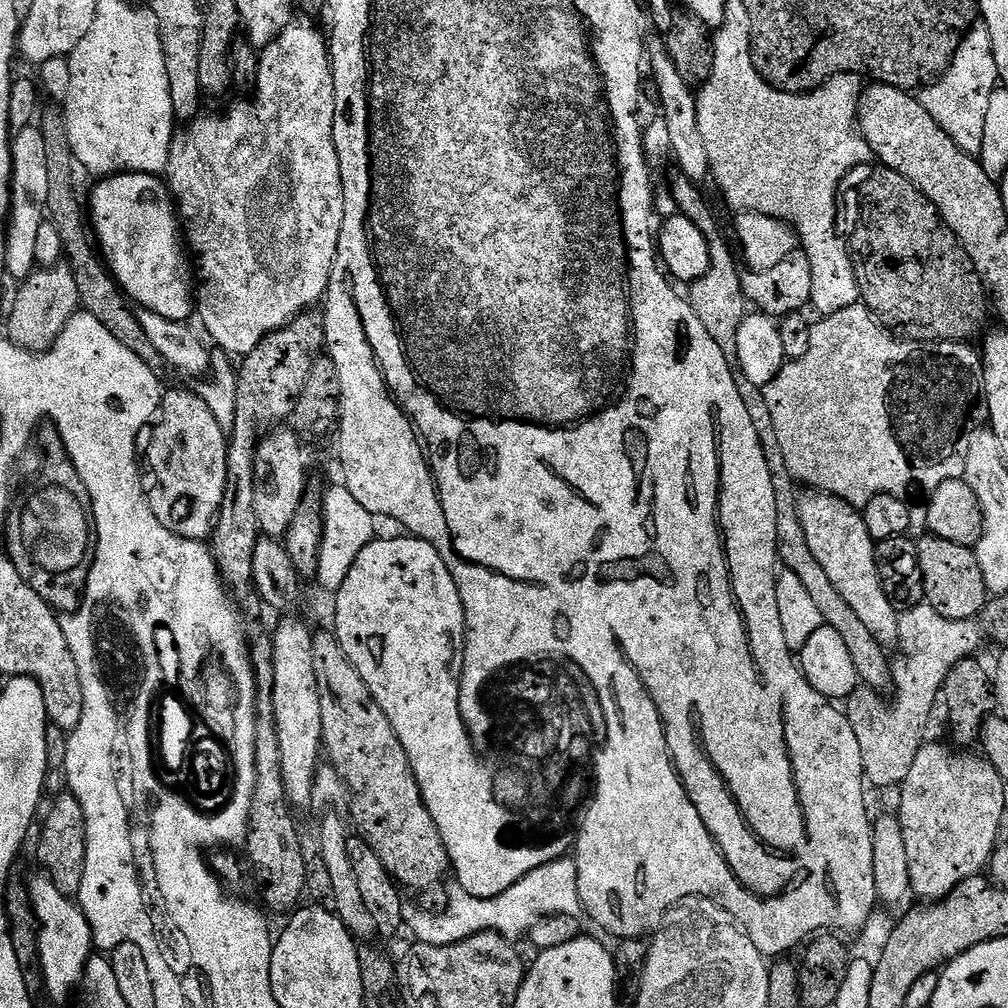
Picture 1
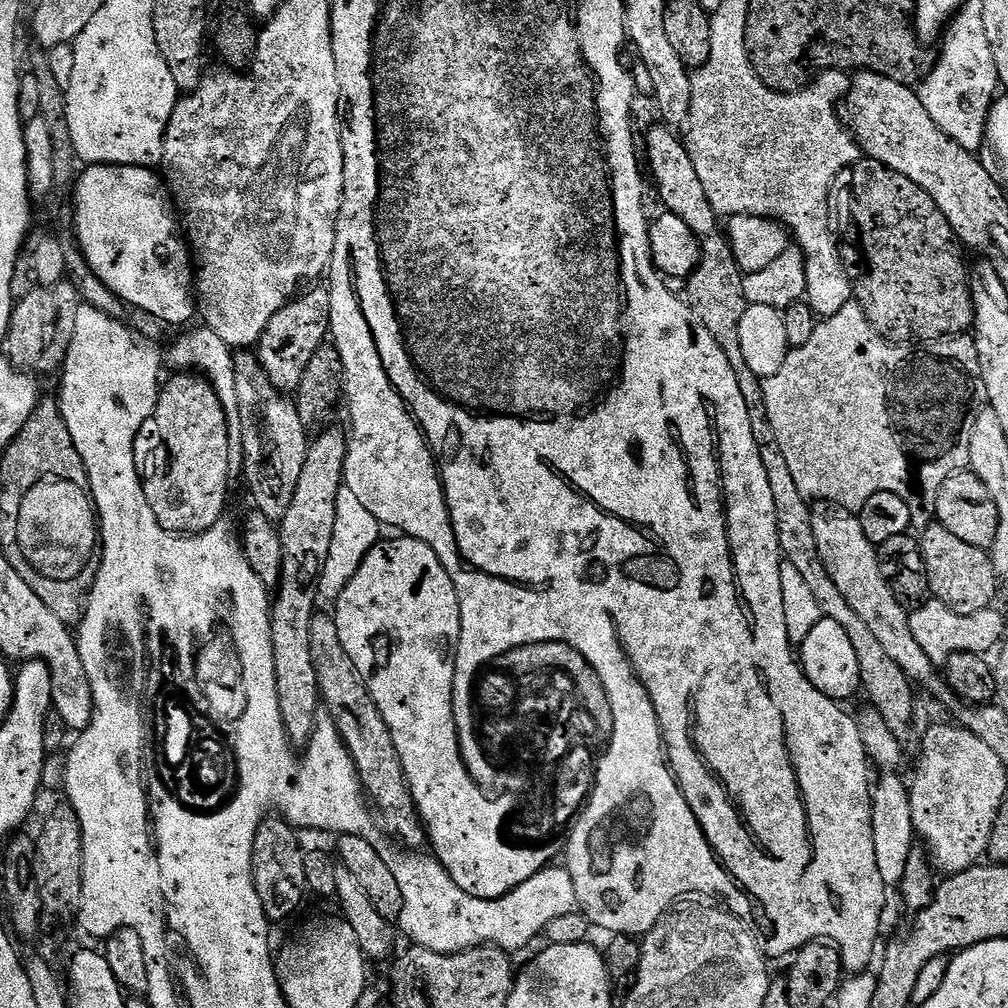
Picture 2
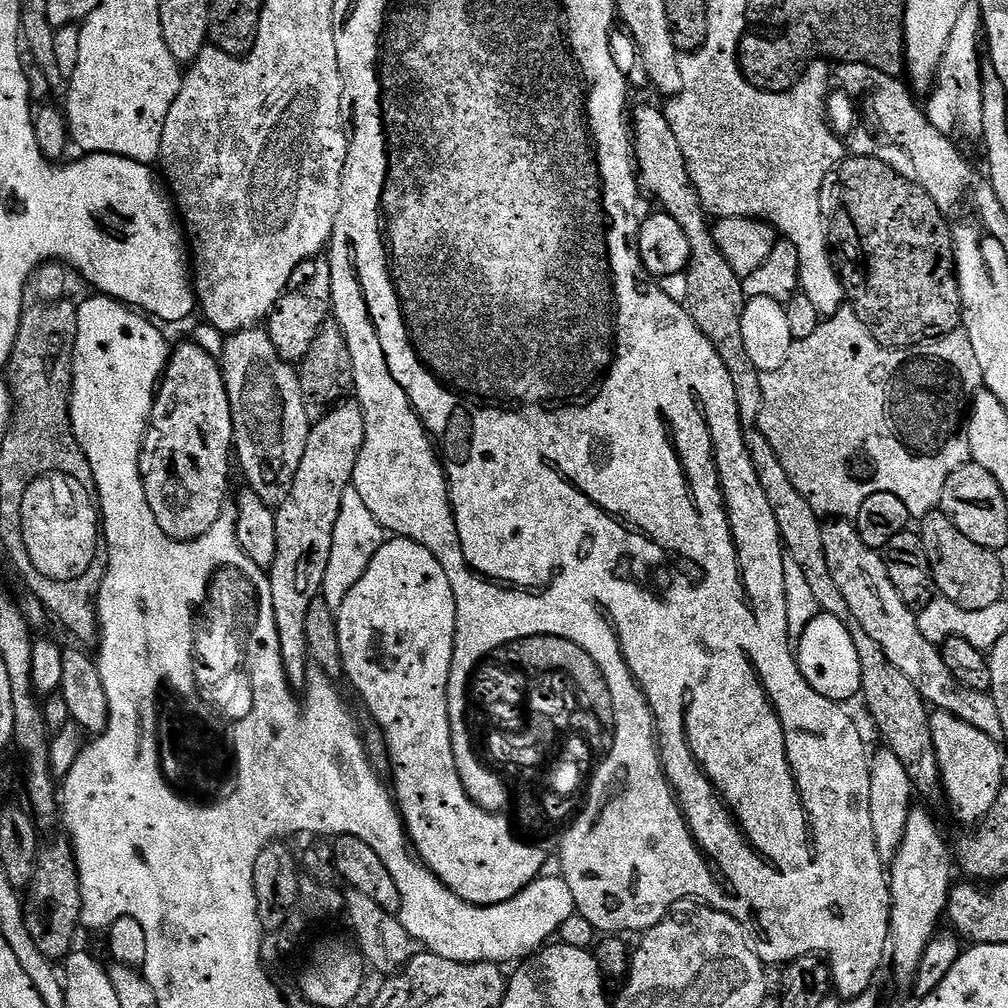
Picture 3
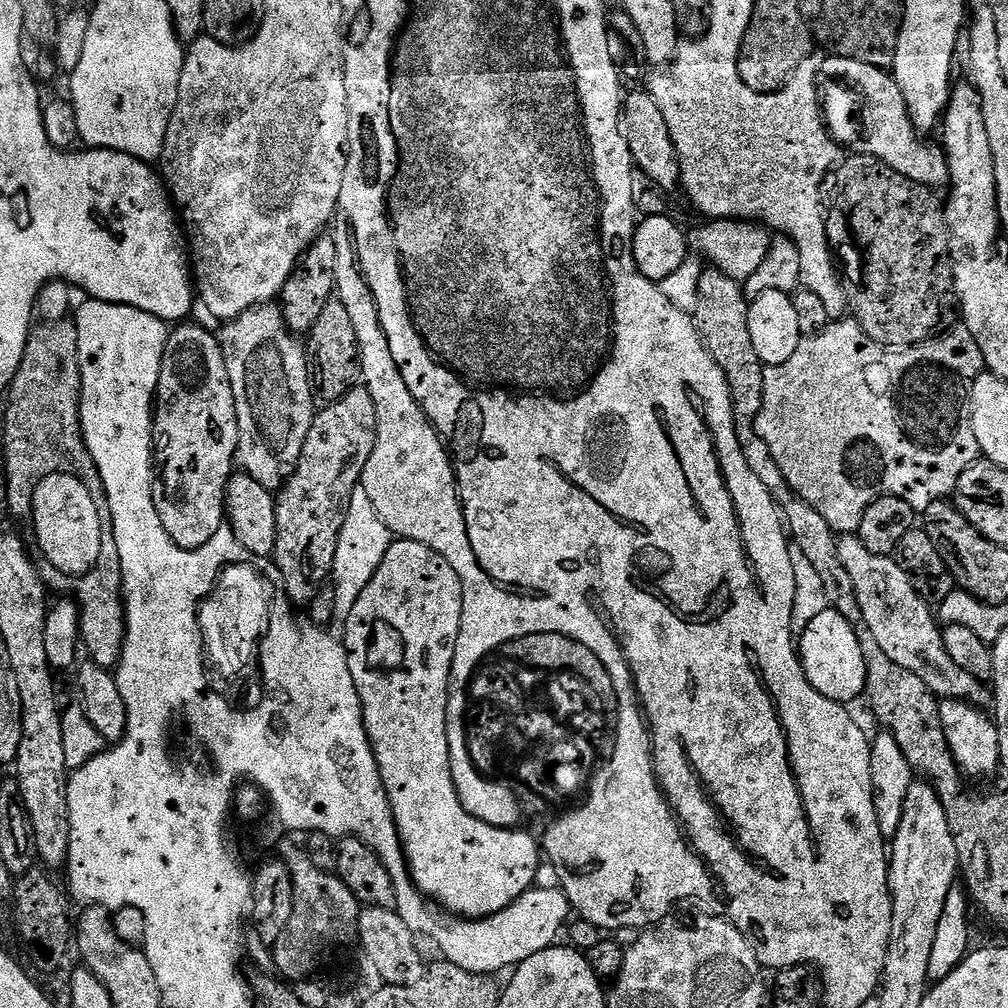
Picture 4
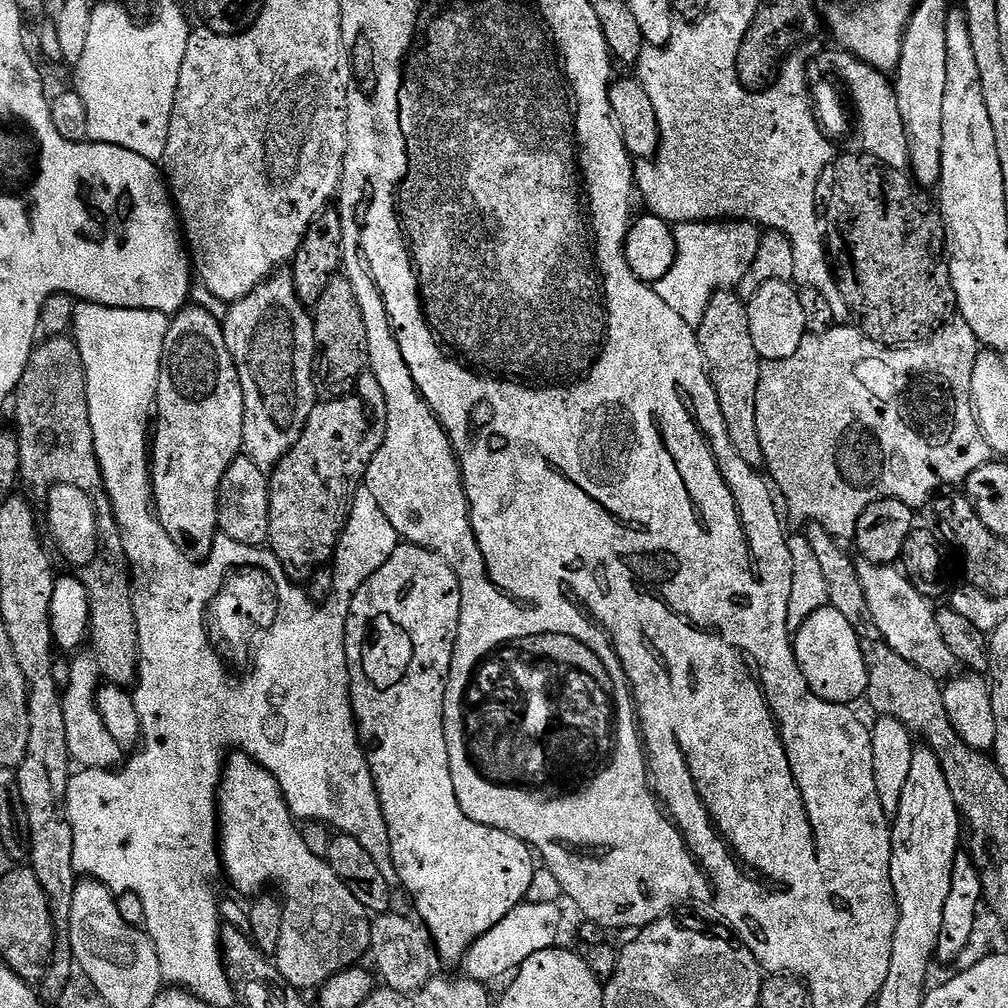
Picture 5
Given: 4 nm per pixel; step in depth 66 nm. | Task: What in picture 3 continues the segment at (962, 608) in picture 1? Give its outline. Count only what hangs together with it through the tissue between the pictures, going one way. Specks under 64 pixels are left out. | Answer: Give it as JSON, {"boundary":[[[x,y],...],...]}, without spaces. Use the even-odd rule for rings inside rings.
{"boundary":[[[943,511],[933,512],[923,524],[924,549],[928,552],[935,587],[943,599],[968,610],[986,610],[986,606],[994,606],[1005,599],[1004,564],[993,549],[970,542],[970,538],[966,538],[966,534],[962,534],[962,530],[958,530]]]}

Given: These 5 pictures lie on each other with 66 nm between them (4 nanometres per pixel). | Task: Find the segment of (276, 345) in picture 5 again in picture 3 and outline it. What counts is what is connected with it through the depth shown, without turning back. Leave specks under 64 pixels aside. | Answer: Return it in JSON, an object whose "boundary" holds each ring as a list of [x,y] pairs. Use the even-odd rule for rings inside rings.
{"boundary":[[[263,327],[246,328],[227,337],[222,355],[224,381],[232,407],[232,439],[234,456],[240,459],[240,468],[248,479],[247,487],[262,498],[262,502],[279,506],[287,496],[294,482],[294,474],[298,474],[298,466],[302,462],[302,454],[306,454],[306,442],[310,417],[308,407],[302,398],[300,373],[289,361],[278,354],[270,334]]]}

